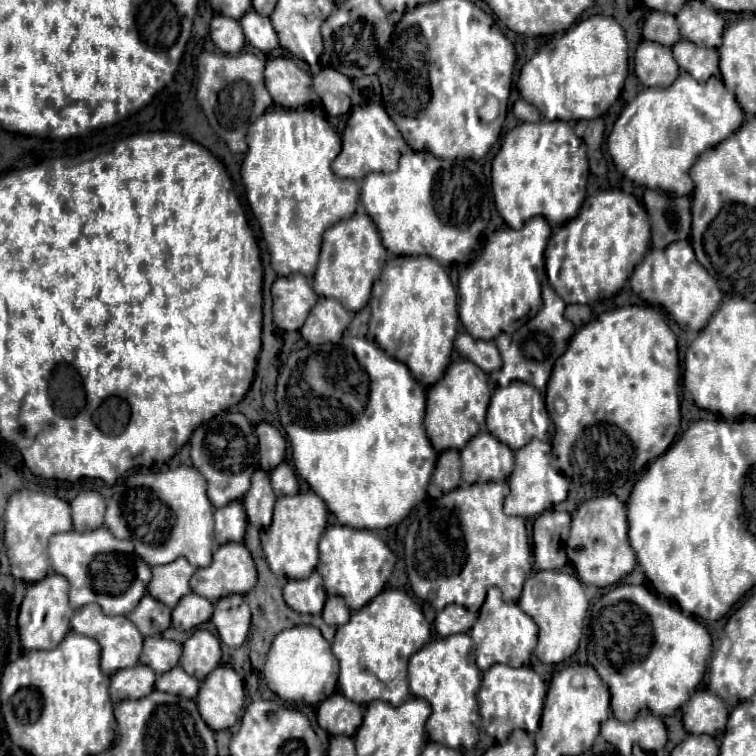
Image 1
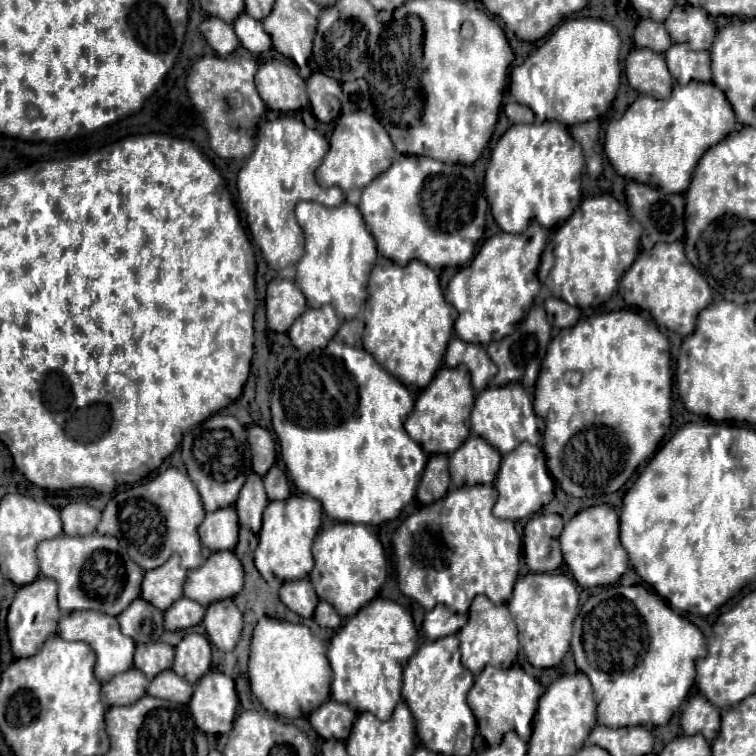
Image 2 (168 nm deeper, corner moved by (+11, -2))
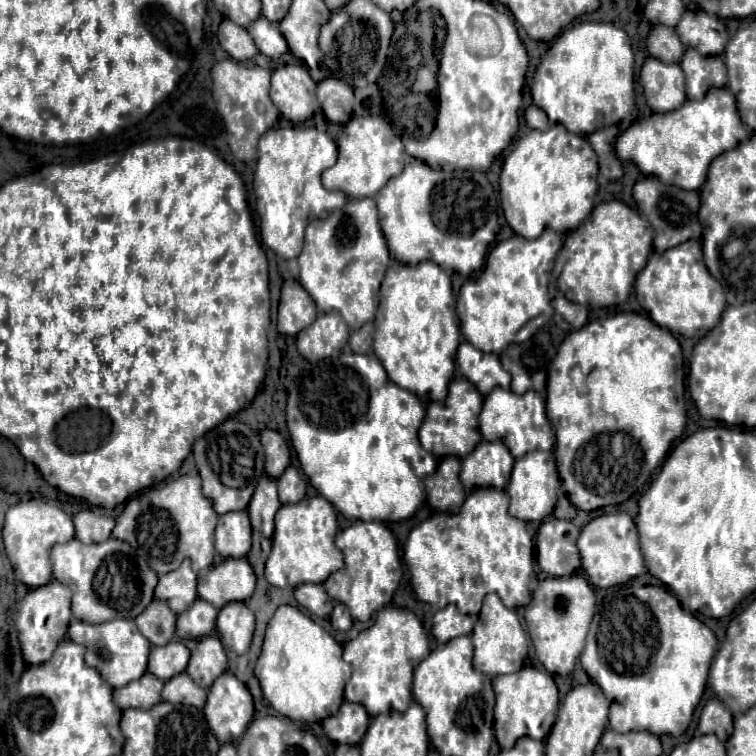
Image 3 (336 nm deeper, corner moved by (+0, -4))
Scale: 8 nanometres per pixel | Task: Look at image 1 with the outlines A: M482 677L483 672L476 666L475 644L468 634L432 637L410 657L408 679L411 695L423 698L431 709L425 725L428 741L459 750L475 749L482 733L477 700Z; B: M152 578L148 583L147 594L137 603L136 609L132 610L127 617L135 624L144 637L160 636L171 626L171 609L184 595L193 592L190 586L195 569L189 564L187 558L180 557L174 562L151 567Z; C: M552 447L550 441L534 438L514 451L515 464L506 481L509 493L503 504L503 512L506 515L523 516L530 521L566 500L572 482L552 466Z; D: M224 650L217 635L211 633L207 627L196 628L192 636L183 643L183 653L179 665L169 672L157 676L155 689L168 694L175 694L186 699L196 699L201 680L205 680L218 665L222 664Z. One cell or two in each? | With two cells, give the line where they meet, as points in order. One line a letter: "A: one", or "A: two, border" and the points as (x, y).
A: one
B: two, border (147, 593), (167, 605), (170, 609)
C: one
D: two, border (179, 664), (187, 673), (200, 681)

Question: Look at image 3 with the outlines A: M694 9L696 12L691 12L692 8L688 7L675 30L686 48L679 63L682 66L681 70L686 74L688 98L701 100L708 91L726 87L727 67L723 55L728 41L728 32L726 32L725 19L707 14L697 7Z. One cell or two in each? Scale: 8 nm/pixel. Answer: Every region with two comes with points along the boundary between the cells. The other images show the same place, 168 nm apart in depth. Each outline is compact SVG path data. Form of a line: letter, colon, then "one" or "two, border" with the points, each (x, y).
A: two, border (686, 48), (688, 46), (694, 48), (704, 56), (720, 55), (722, 57)

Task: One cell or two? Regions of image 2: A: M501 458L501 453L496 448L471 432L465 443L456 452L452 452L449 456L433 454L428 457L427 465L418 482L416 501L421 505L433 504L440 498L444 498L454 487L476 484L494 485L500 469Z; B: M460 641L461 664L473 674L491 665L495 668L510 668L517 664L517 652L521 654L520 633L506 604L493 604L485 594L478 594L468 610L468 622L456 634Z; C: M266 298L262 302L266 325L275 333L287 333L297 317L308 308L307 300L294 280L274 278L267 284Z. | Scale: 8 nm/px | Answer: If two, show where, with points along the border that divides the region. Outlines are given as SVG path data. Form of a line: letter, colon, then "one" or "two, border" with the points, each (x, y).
A: two, border (449, 456), (447, 459), (451, 487)
B: one
C: one

